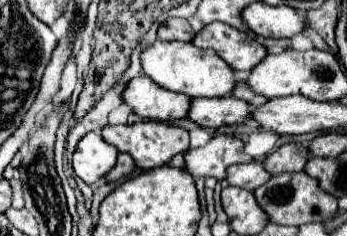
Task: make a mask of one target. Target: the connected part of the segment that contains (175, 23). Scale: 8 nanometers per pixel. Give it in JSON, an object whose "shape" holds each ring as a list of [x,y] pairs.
{"shape":[[[168,19],[158,27],[158,39],[162,41],[192,41],[194,29],[186,19]]]}

